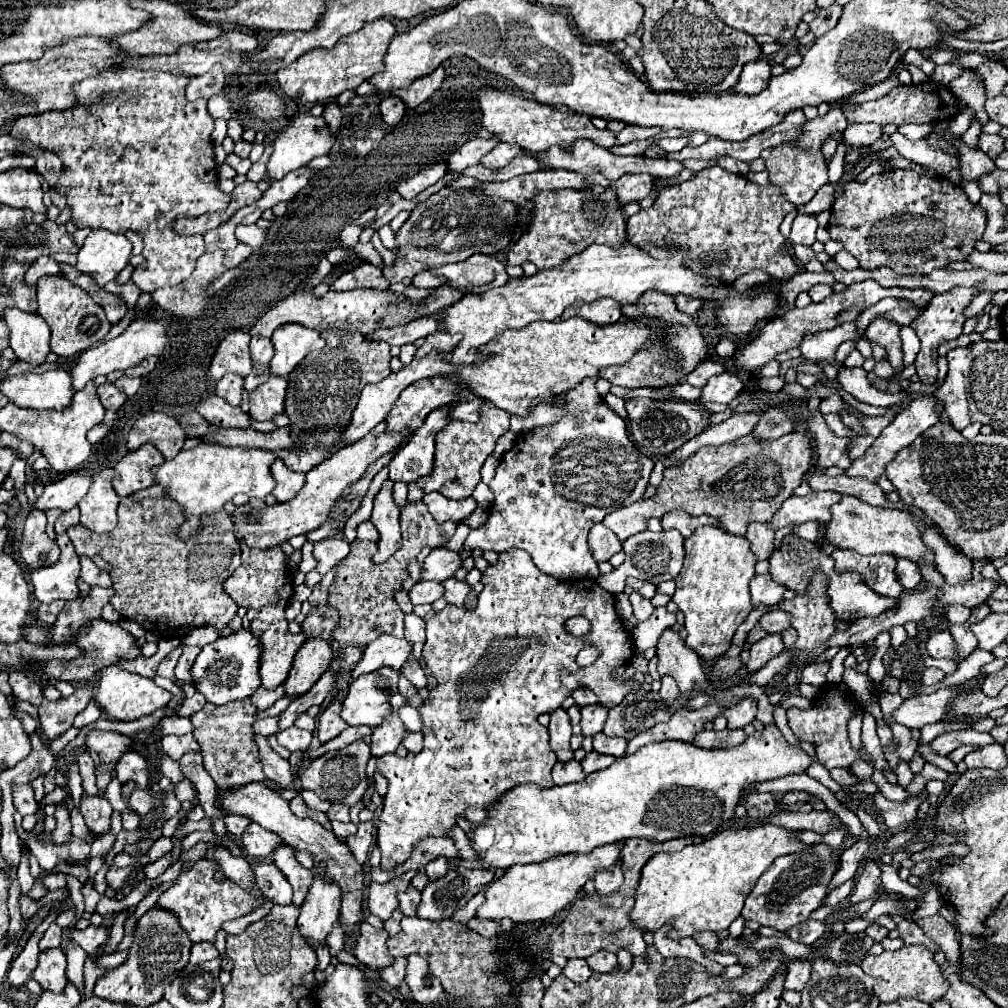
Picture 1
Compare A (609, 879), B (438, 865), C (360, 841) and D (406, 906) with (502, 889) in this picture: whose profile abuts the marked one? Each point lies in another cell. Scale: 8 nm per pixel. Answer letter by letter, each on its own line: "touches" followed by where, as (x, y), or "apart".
A: touches (604, 868)
B: apart
C: apart
D: apart

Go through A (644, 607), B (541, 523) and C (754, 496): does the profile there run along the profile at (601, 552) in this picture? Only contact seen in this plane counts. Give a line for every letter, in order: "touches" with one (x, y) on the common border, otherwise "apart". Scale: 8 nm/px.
A: apart
B: touches (588, 542)
C: touches (613, 532)

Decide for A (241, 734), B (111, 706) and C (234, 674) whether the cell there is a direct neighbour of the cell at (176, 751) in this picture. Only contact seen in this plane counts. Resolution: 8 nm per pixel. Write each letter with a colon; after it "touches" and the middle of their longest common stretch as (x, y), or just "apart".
A: touches (197, 742)
B: apart
C: apart

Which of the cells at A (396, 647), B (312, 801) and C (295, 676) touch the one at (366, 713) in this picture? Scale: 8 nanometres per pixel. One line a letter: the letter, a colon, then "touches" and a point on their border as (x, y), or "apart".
A: touches (376, 670)
B: apart
C: apart

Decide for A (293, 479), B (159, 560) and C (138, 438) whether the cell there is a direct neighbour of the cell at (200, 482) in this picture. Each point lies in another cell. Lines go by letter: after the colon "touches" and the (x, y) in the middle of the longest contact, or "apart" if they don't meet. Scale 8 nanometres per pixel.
A: touches (273, 476)
B: touches (186, 518)
C: touches (174, 456)

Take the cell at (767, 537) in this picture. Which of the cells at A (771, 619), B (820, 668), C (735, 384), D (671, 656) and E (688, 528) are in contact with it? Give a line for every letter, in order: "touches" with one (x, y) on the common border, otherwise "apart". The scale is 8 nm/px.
A: apart
B: apart
C: apart
D: apart
E: apart

